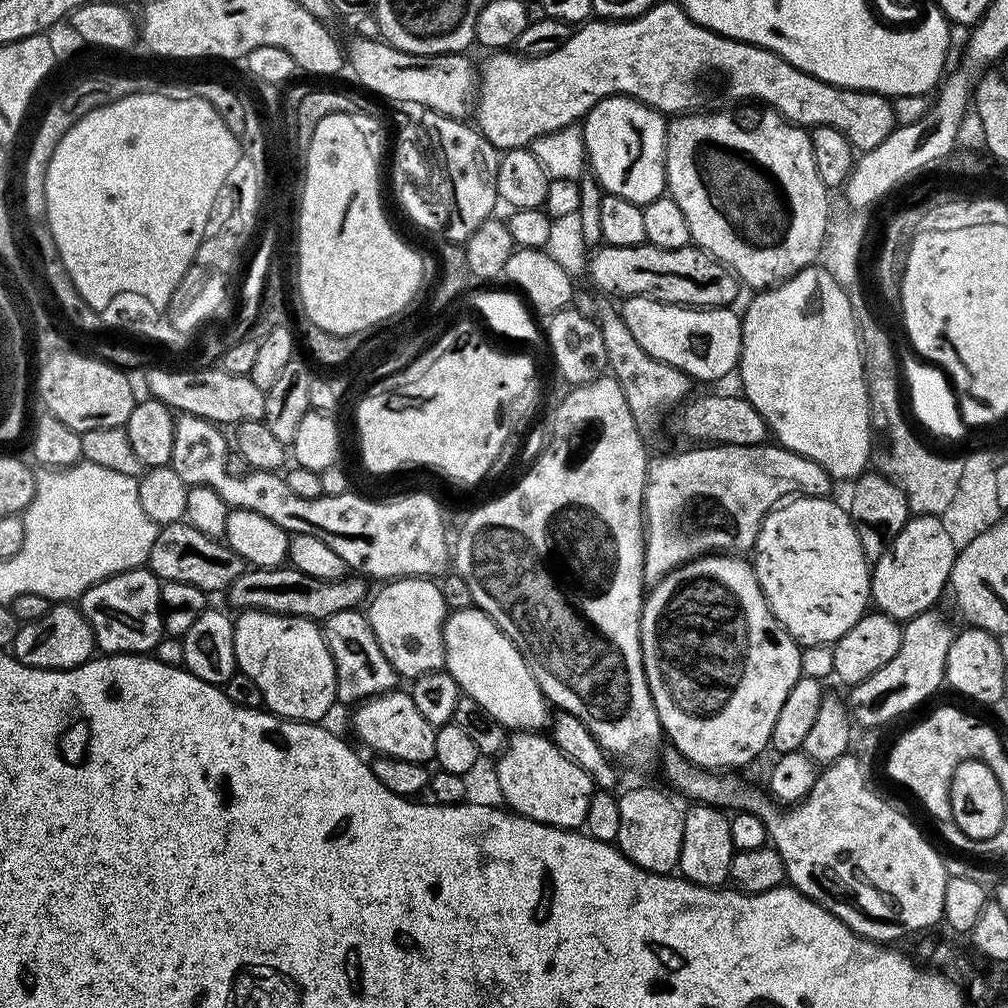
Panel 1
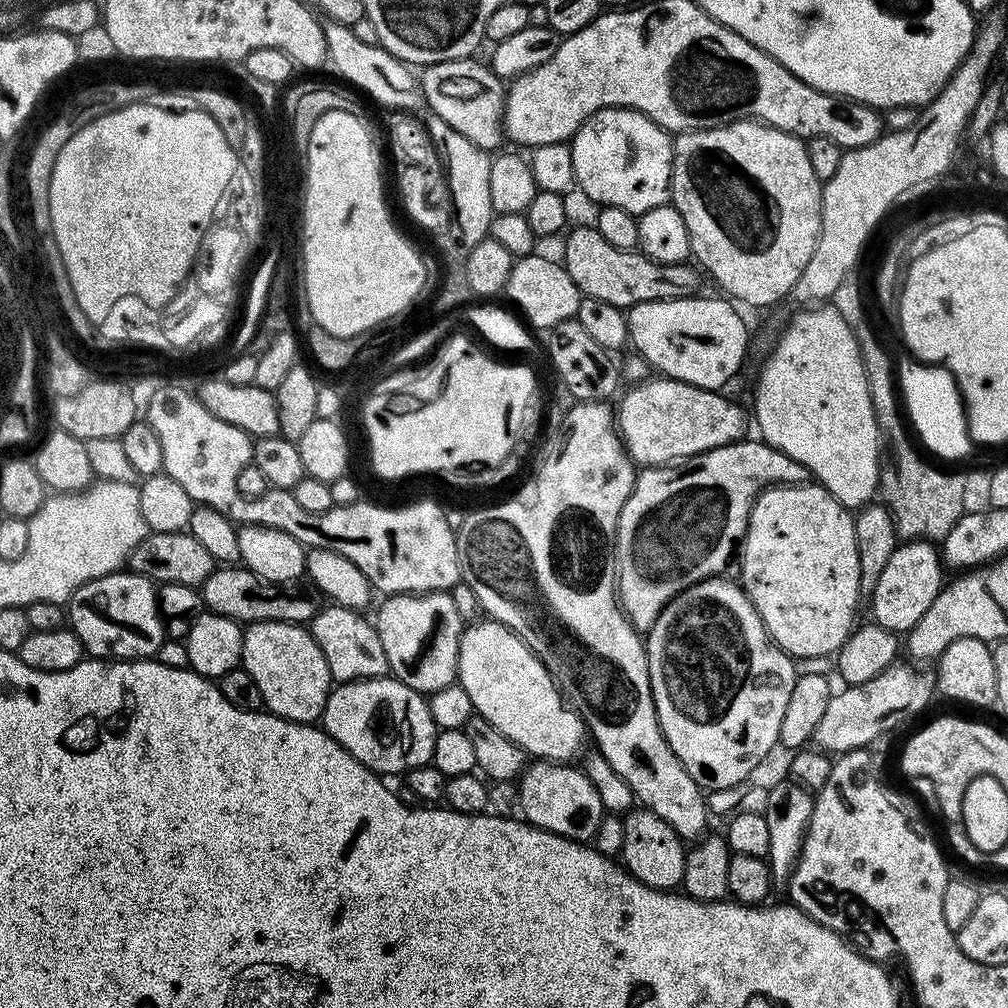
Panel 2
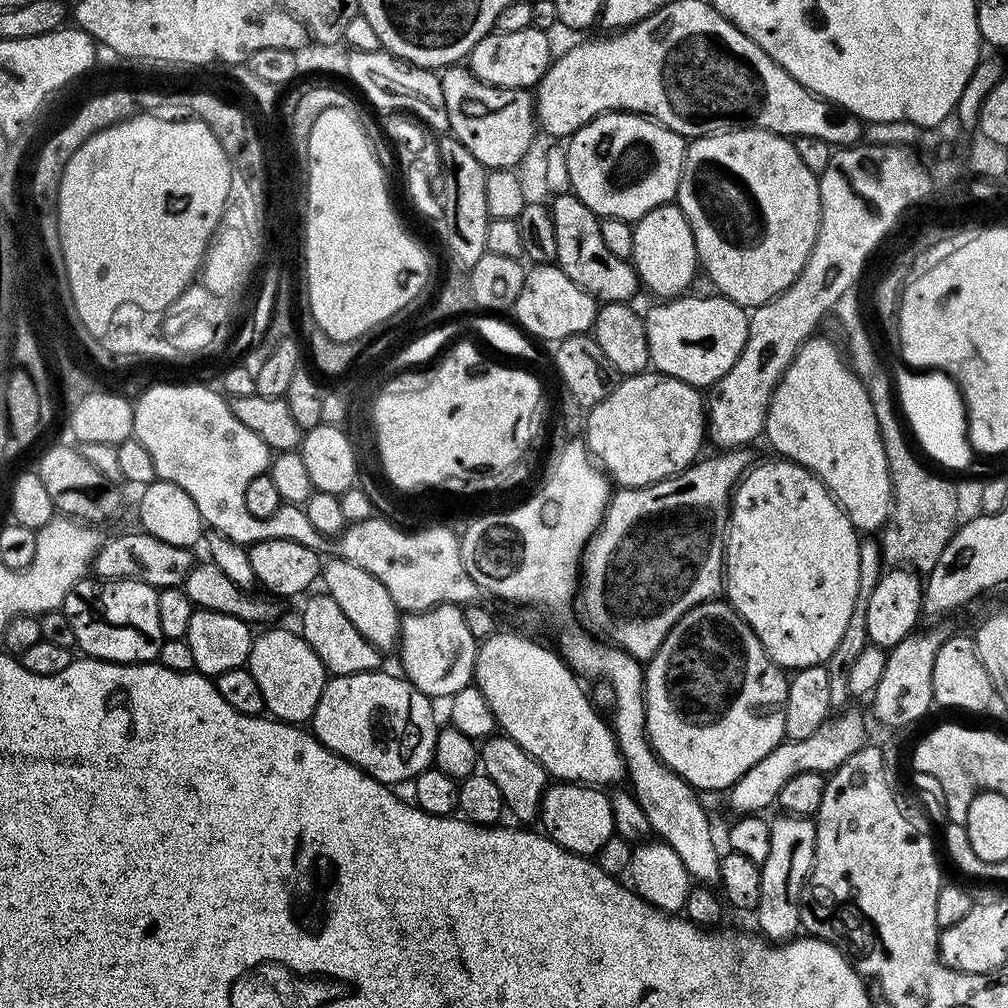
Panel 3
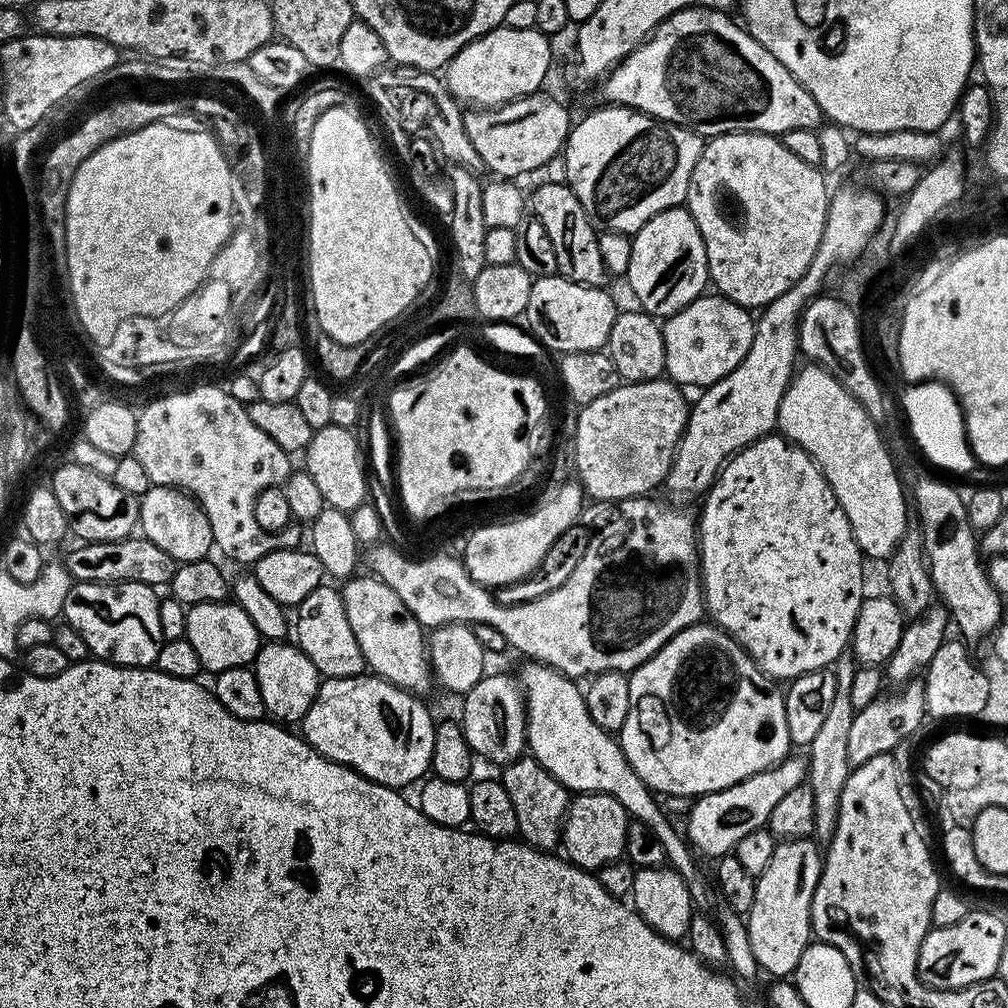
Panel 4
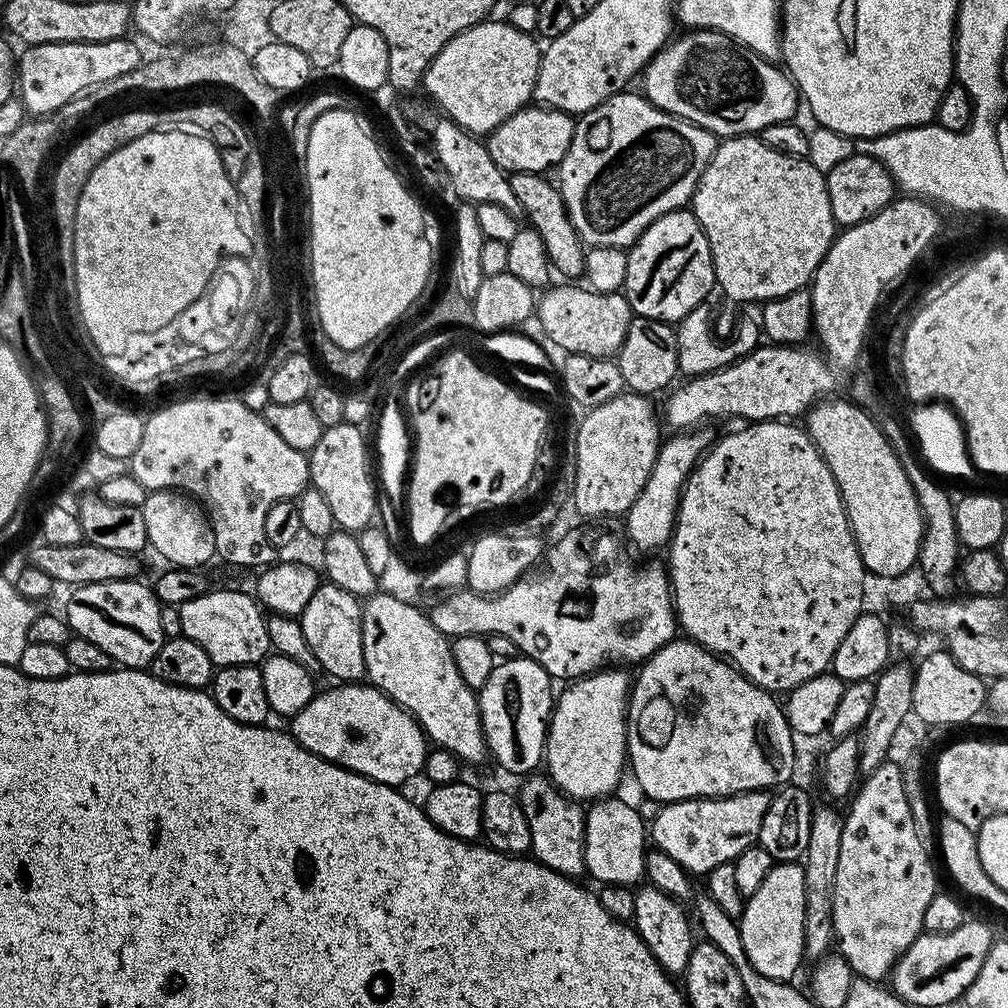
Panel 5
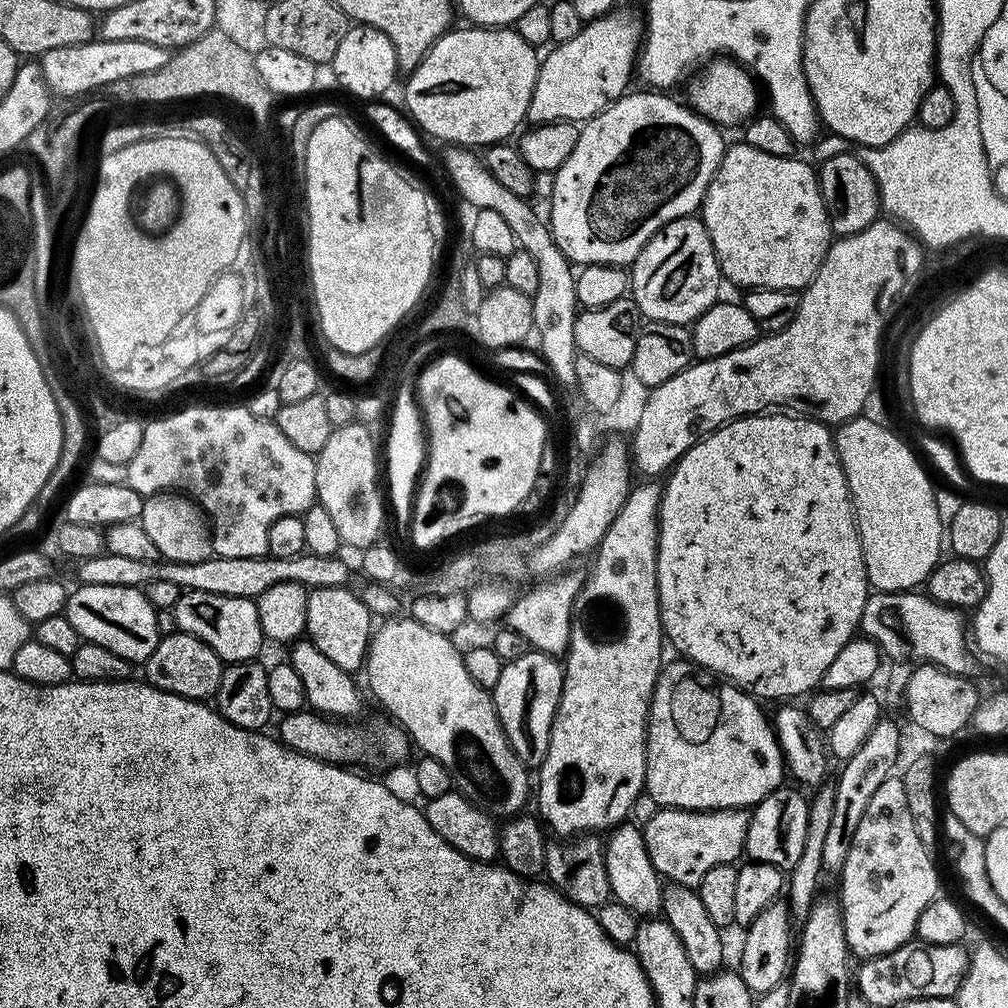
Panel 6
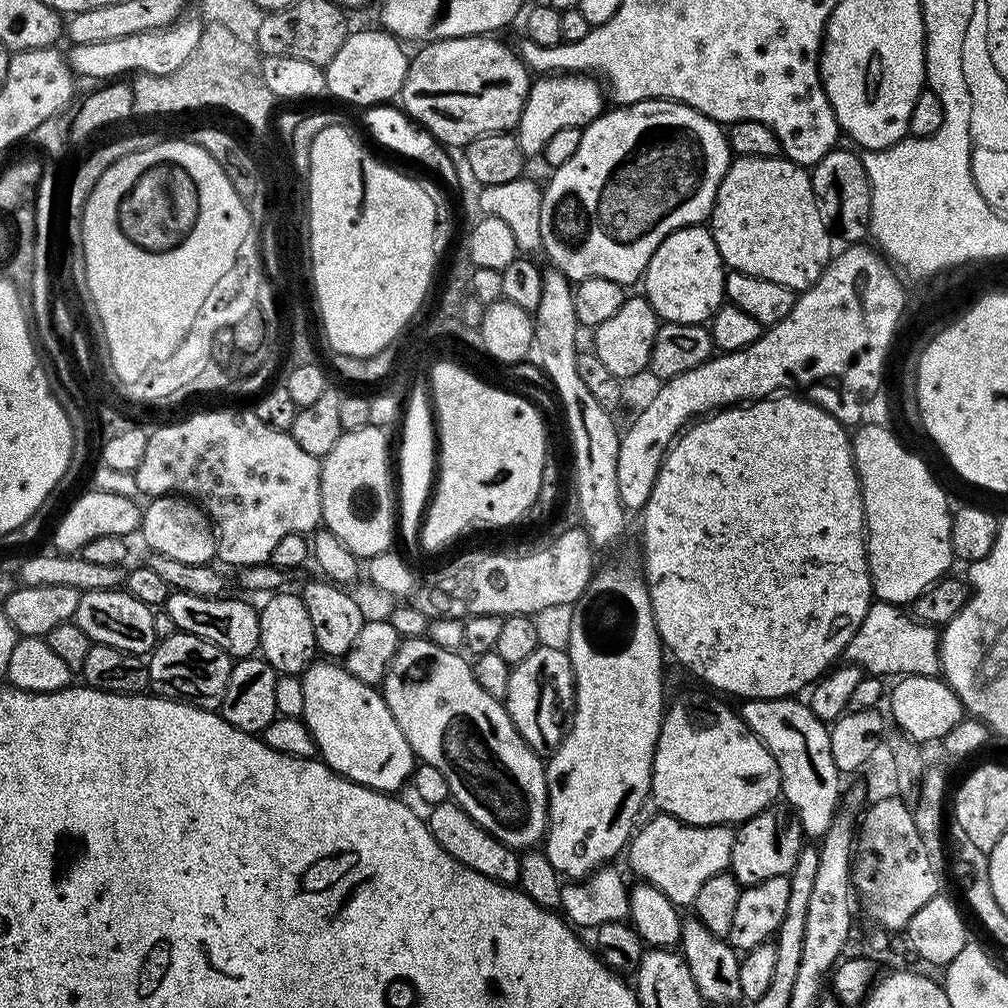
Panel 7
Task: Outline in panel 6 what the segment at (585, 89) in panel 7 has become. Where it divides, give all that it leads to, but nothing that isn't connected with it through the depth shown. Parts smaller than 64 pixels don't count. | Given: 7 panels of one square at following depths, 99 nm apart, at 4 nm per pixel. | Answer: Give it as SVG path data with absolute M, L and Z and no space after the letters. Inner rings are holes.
M613 10L607 16L587 21L584 28L578 30L578 35L570 38L570 42L562 42L547 49L548 57L545 55L541 59L538 78L534 82L534 94L530 98L526 117L529 125L552 124L556 120L587 122L629 91L628 83L632 80L632 72L634 76L638 68L638 53L642 47L642 24L637 13L635 16L632 12L620 11Z

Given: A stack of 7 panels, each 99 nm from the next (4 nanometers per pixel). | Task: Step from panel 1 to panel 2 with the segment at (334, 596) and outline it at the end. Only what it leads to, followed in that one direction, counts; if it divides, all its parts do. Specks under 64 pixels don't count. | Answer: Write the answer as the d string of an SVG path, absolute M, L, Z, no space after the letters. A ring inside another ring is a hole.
M216 566L199 589L207 611L235 620L241 626L257 624L259 620L304 626L316 617L318 593L315 587L303 588L302 585L300 582L275 584L258 578L258 574L243 566Z

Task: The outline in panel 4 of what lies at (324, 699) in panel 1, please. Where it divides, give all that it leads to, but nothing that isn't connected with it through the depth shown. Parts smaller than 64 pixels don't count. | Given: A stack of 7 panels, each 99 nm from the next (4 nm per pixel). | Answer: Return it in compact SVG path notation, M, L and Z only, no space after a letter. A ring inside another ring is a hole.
M268 642L261 647L254 661L254 671L258 678L258 690L262 690L264 711L273 721L283 722L292 726L292 723L303 721L304 715L320 689L322 679L314 662L306 658L302 649L292 642Z

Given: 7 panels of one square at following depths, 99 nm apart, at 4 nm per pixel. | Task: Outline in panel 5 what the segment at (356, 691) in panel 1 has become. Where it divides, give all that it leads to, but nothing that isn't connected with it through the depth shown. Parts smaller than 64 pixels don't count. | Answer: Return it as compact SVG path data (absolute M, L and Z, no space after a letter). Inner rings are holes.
M322 582L318 590L314 590L314 598L306 610L298 617L302 626L302 634L306 638L306 646L310 646L310 654L318 658L319 671L333 676L336 682L360 682L366 676L366 654L362 646L362 614L361 601L354 594L342 590L342 586Z

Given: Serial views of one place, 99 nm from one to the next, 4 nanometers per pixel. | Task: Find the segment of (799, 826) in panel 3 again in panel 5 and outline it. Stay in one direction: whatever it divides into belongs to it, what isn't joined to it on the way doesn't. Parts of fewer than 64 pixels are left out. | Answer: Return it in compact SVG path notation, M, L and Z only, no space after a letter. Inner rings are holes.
M776 862L773 863L770 874L766 874L766 878L762 878L762 886L758 886L758 890L754 890L754 894L747 897L744 901L744 913L738 921L740 933L742 934L742 946L746 950L746 958L750 962L750 966L754 966L754 970L758 970L758 974L766 974L766 978L774 978L775 980L783 980L785 982L793 979L792 975L800 968L800 963L805 963L804 955L804 923L806 922L806 878L804 877L804 865L800 862Z

